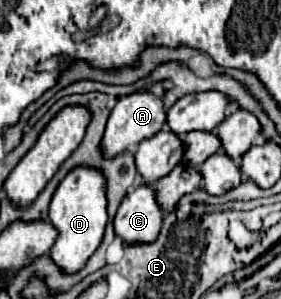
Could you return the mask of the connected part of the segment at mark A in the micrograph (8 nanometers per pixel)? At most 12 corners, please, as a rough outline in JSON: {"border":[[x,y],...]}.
{"border":[[158,95],[118,99],[100,141],[106,159],[166,123]]}

